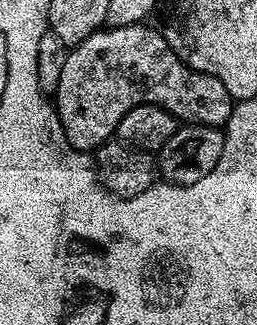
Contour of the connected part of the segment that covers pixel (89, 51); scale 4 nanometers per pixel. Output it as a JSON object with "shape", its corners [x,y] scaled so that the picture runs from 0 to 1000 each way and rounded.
{"shape":[[[541,71],[533,77],[471,77],[447,89],[401,83],[385,89],[377,102],[342,108],[342,120],[327,120],[311,135],[284,142],[284,148],[261,160],[257,178],[249,182],[249,218],[233,218],[233,255],[226,258],[226,280],[218,289],[218,345],[233,378],[249,391],[249,415],[284,458],[315,458],[323,465],[385,458],[405,437],[432,431],[432,425],[455,412],[467,366],[482,366],[482,354],[498,354],[498,342],[514,342],[514,329],[545,329],[549,323],[603,323],[638,342],[654,342],[673,360],[689,360],[696,375],[747,385],[840,385],[864,391],[875,388],[879,369],[903,354],[914,314],[887,292],[887,268],[872,268],[872,255],[825,231],[743,212],[739,203],[677,160],[677,148],[661,138],[646,114],[626,114],[607,92],[580,89],[576,80],[580,74]]]}

